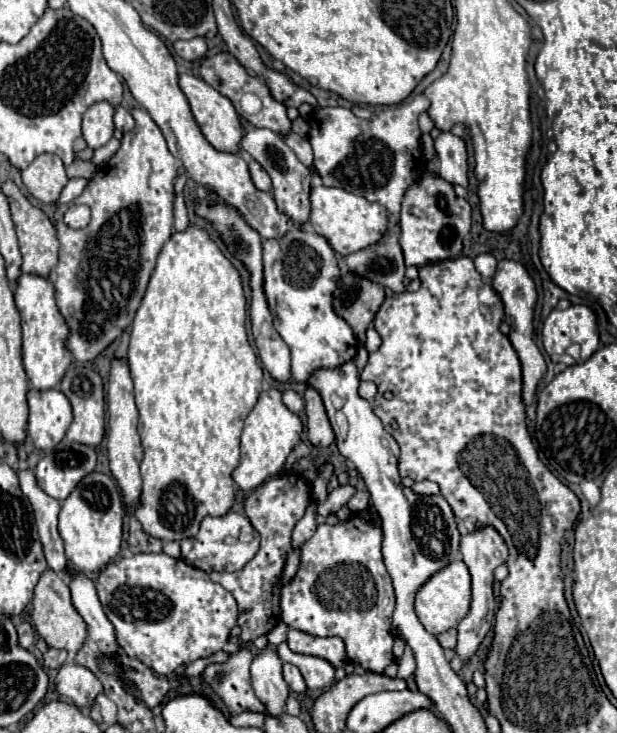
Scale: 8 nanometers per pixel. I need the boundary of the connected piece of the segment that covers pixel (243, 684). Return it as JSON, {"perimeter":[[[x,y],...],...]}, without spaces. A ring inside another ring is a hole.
{"perimeter":[[[240,648],[236,654],[222,664],[208,664],[202,672],[204,682],[222,698],[230,716],[240,712],[264,712],[264,704],[256,698],[250,684],[250,662],[254,654],[248,648]],[[224,672],[224,678],[218,680],[216,674]]]}

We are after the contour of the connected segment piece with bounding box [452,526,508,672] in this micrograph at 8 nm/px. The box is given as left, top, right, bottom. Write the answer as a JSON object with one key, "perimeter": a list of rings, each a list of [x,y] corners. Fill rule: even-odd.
{"perimeter":[[[482,526],[472,532],[466,532],[466,530],[462,532],[460,554],[472,576],[472,604],[470,604],[470,614],[458,624],[458,642],[456,642],[454,656],[452,656],[452,668],[456,672],[460,672],[470,662],[470,658],[476,654],[476,650],[480,648],[482,640],[486,638],[486,634],[490,632],[490,628],[494,624],[494,606],[496,606],[494,590],[492,590],[494,568],[506,562],[508,548],[506,548],[506,542],[502,540],[502,536],[492,526]]]}

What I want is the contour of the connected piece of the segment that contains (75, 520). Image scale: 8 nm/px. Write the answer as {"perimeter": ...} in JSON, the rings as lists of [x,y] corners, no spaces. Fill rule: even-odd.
{"perimeter":[[[90,472],[62,502],[58,514],[58,532],[64,540],[70,564],[80,572],[98,572],[120,552],[124,504],[114,478],[102,472]]]}

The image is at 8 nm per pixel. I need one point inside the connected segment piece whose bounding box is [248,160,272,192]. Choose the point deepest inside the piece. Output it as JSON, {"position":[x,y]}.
{"position":[259,175]}

